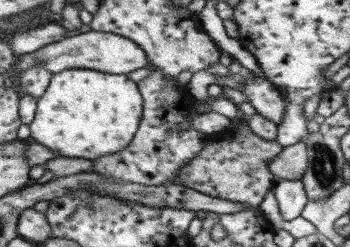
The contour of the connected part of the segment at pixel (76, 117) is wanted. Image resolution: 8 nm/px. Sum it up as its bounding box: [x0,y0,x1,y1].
[29,68,143,159]

